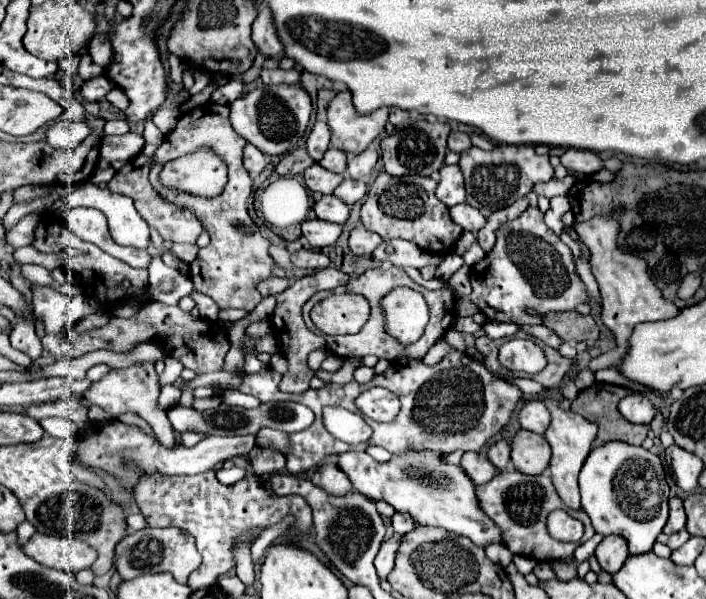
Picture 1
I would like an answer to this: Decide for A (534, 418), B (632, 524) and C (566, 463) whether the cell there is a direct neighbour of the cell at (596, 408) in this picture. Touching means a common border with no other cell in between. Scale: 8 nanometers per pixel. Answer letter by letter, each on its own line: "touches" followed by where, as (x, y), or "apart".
A: apart
B: touches (619, 441)
C: touches (588, 422)

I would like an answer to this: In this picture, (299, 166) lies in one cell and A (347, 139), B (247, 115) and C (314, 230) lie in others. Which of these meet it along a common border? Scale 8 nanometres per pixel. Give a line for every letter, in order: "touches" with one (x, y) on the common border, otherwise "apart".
A: apart
B: touches (287, 152)
C: apart

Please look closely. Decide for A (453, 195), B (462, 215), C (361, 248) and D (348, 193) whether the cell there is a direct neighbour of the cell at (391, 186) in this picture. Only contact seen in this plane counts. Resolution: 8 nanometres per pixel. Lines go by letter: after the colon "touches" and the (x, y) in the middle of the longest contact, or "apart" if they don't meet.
A: touches (438, 197)
B: touches (454, 221)
C: touches (371, 231)
D: touches (366, 191)

